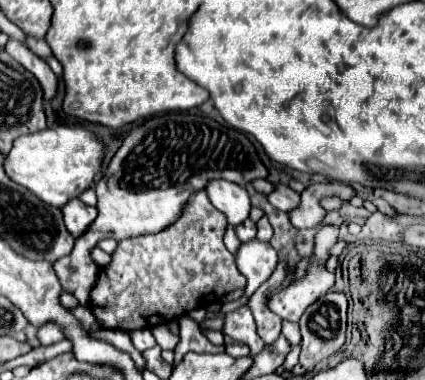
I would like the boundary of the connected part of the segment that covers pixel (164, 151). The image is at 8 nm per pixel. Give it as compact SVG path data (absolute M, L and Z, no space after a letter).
M171 112L147 120L129 132L109 162L105 176L95 184L99 216L75 242L73 252L53 264L63 290L81 300L81 306L91 306L89 292L99 276L99 266L93 262L91 250L99 240L113 238L119 242L165 230L181 216L181 206L187 204L189 196L195 190L203 190L213 178L245 186L267 176L269 170L261 162L253 142L229 124L193 112Z

